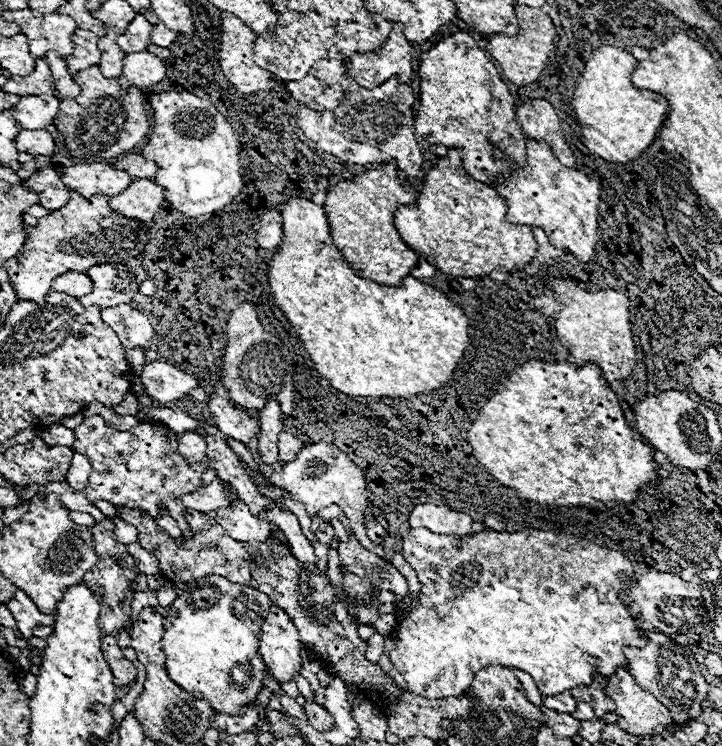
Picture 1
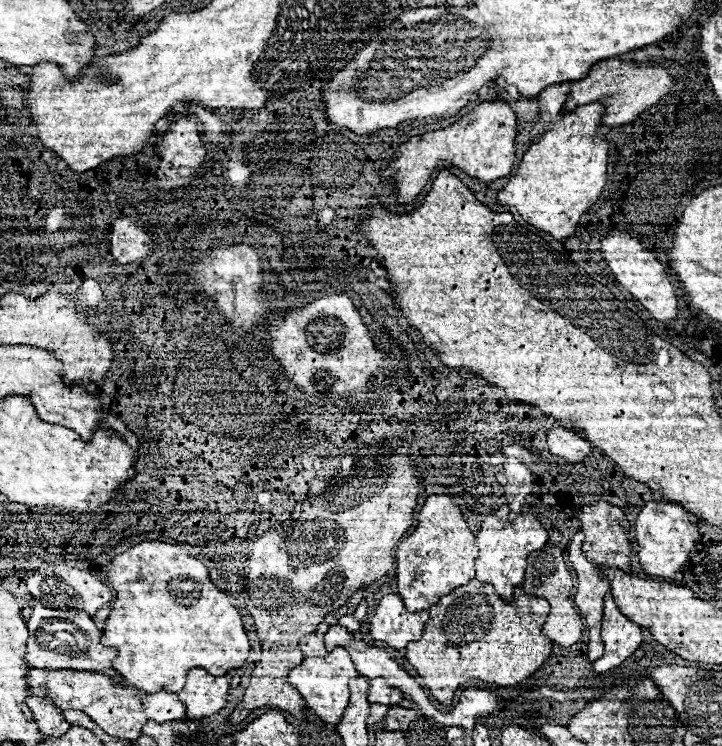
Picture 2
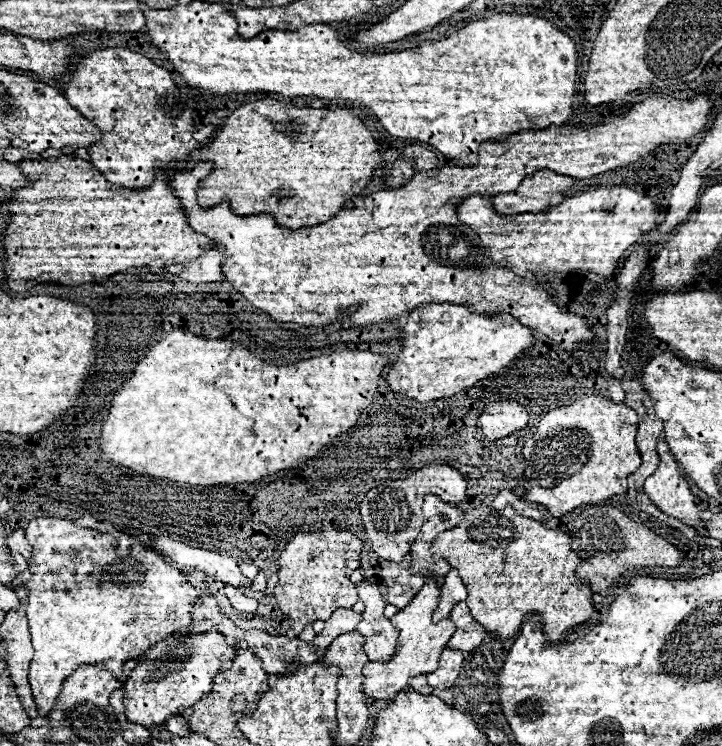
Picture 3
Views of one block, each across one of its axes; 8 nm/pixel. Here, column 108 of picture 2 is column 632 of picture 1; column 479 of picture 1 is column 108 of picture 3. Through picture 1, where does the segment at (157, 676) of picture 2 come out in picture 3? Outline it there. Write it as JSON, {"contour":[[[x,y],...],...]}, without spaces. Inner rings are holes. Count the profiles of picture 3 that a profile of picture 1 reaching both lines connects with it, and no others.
{"contour":[[[36,518],[28,524],[26,538],[34,548],[28,558],[28,570],[32,570],[32,580],[28,582],[28,622],[34,644],[28,682],[40,716],[52,710],[64,678],[76,668],[84,664],[100,666],[116,678],[122,678],[122,662],[142,656],[152,644],[190,624],[194,600],[202,602],[202,596],[206,596],[206,604],[210,604],[208,596],[212,594],[216,598],[214,582],[190,582],[180,570],[166,564],[164,558],[146,550],[136,538],[124,532],[96,532],[92,528],[78,528],[74,522],[62,518]]]}

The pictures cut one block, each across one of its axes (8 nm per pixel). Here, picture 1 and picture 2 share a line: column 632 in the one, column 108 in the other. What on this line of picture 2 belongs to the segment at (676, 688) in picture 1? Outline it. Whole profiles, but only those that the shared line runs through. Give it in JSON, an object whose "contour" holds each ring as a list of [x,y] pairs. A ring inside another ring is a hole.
{"contour":[[[42,604],[28,610],[28,646],[26,646],[26,662],[36,668],[48,666],[50,670],[84,670],[98,672],[114,678],[112,682],[126,686],[118,680],[118,672],[114,670],[114,660],[118,658],[118,650],[106,648],[100,644],[102,630],[92,622],[90,614],[84,610],[52,610]]]}

